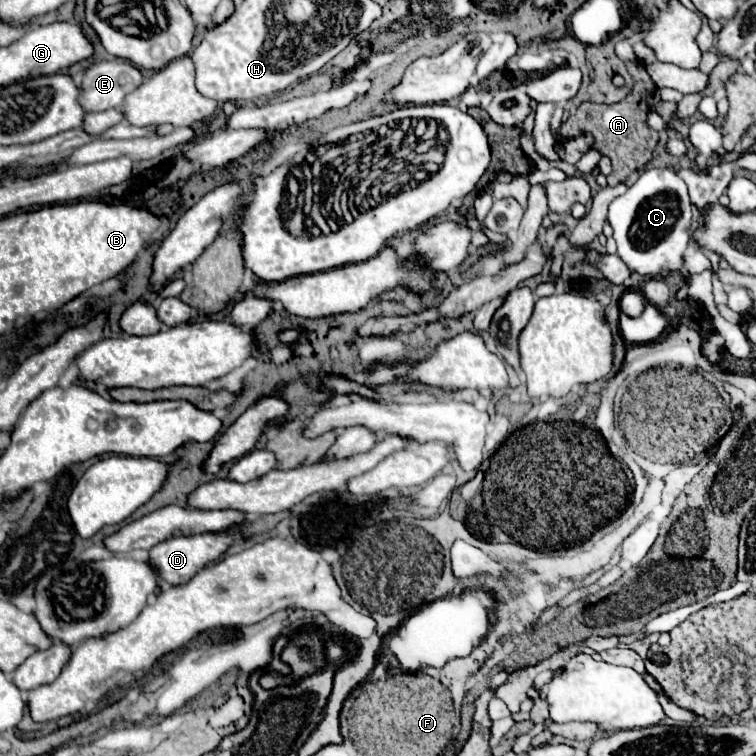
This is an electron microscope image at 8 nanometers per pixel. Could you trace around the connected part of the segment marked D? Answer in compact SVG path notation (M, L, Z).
M194 534L194 536L170 538L150 548L148 564L152 566L152 570L156 570L156 574L162 580L166 580L172 586L180 586L188 582L208 562L214 562L220 554L224 554L230 544L232 544L232 538L228 534Z

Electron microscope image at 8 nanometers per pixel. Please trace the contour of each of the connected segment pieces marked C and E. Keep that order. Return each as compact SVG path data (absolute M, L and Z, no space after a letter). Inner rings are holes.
M646 168L626 194L610 204L608 222L614 230L612 236L618 246L618 256L632 272L662 276L662 272L682 268L682 256L692 232L692 202L684 180L680 180L672 170Z
M114 58L92 64L80 84L80 106L84 112L120 108L126 94L142 82L142 72L126 60Z

